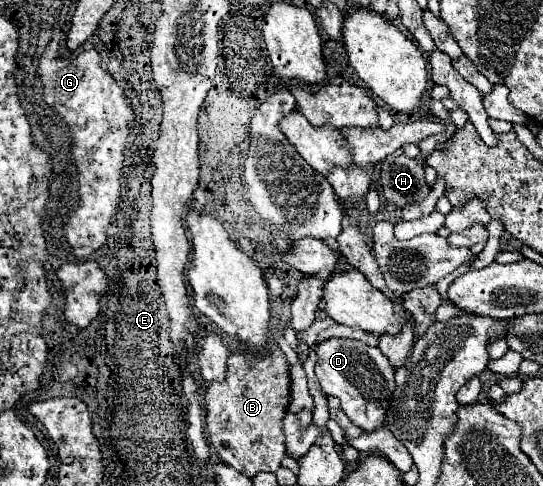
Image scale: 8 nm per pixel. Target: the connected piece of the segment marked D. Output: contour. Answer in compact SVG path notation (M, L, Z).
M332 337L318 345L316 349L316 377L326 395L334 395L340 399L344 413L350 417L354 425L364 431L374 431L384 423L384 413L388 401L394 391L394 369L390 361L380 353L378 347L370 347L358 339L342 339Z

